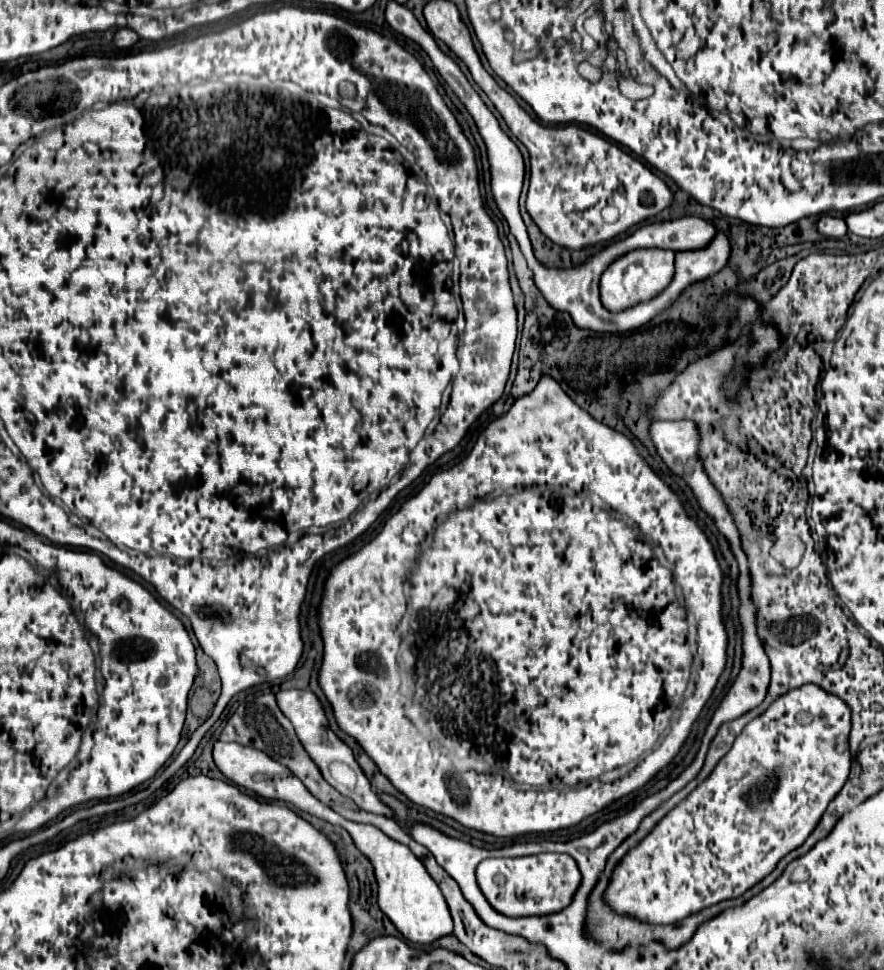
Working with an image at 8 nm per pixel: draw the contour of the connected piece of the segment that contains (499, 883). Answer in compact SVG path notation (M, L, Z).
M538 854L526 858L490 858L484 860L476 870L477 883L490 906L510 918L556 914L570 906L582 874L574 858L566 854Z

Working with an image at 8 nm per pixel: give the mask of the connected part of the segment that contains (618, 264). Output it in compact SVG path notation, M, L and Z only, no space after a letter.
M658 248L632 250L630 254L620 256L602 274L602 280L600 280L602 304L610 312L618 312L618 310L636 306L638 302L648 302L650 298L654 298L654 294L662 292L670 284L670 278L674 278L674 252L672 250L658 250Z

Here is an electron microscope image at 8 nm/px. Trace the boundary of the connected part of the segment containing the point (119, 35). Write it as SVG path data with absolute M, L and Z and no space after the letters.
M120 28L116 34L114 34L114 44L118 48L130 48L132 44L138 42L138 34L130 28Z

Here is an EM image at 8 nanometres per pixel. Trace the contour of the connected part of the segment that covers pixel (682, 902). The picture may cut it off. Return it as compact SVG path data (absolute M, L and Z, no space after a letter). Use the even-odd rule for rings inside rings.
M804 684L796 690L790 690L788 694L780 696L762 716L754 718L742 734L736 738L732 750L718 762L718 766L712 770L712 774L694 790L688 794L686 800L682 800L672 812L668 812L666 818L660 820L660 824L636 846L632 848L622 862L616 866L612 874L612 882L608 884L606 890L606 902L618 912L618 914L628 914L634 916L642 922L652 922L652 924L672 924L678 920L684 920L690 914L696 914L712 904L718 904L728 898L738 898L742 896L748 888L752 888L756 882L760 882L764 876L768 876L780 858L784 858L788 852L796 850L816 828L820 816L824 814L826 806L830 800L842 790L848 774L850 774L850 752L848 752L848 734L850 734L850 708L846 702L842 702L838 696L832 696L824 692L820 686L814 684Z

